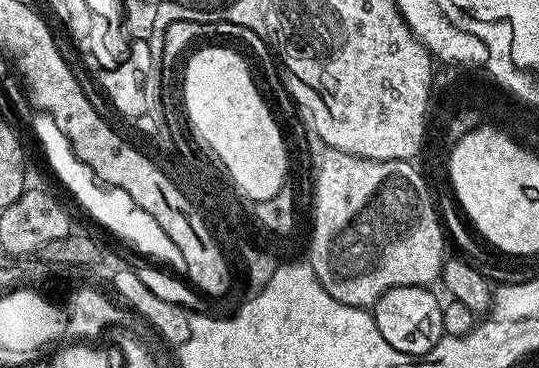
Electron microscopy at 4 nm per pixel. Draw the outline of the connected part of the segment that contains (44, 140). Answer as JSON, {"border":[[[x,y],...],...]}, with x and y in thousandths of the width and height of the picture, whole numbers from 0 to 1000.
{"border":[[[72,310],[67,318],[65,370],[72,378],[74,397],[80,399],[80,424],[87,432],[89,451],[102,465],[104,484],[132,519],[134,538],[187,617],[200,620],[217,649],[245,663],[262,693],[275,696],[276,704],[289,707],[295,717],[304,717],[317,739],[345,742],[343,701],[334,674],[314,649],[314,636],[306,636],[306,625],[299,625],[299,614],[291,614],[291,592],[262,571],[262,560],[254,560],[254,549],[247,549],[247,538],[239,538],[232,516],[200,511],[197,500],[184,497],[173,462],[158,451],[150,429],[143,429],[143,418],[132,402],[128,375],[121,375],[121,364],[109,351],[106,332],[98,332],[95,315]]]}

